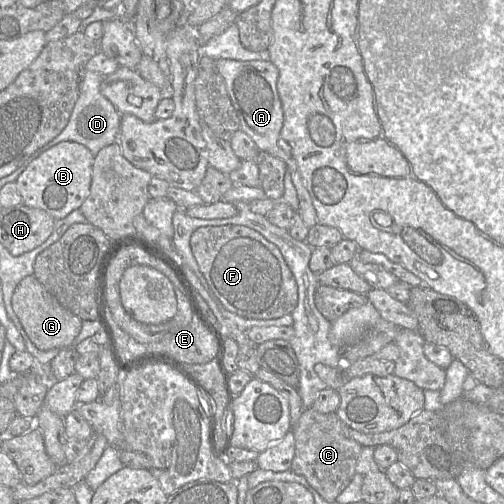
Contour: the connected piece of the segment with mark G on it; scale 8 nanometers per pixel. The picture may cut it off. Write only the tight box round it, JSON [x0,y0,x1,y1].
[12,275,83,351]

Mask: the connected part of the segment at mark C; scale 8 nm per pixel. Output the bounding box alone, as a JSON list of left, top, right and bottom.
[290,408,363,502]

